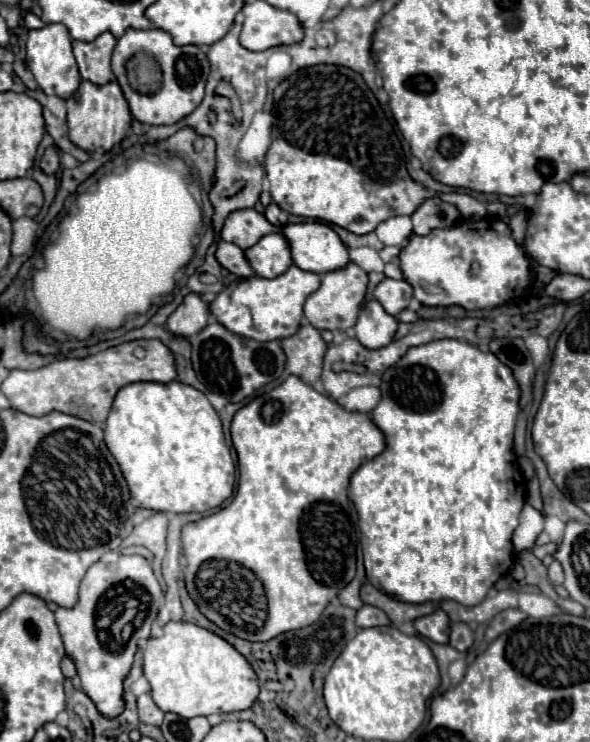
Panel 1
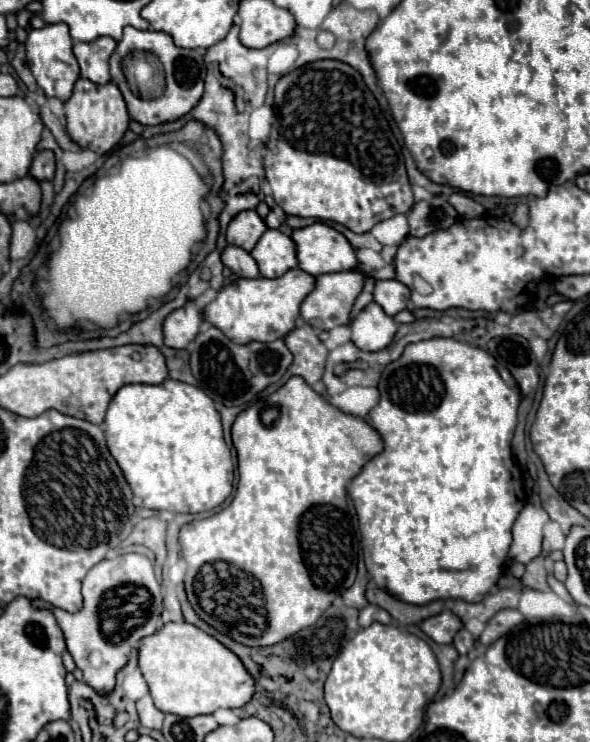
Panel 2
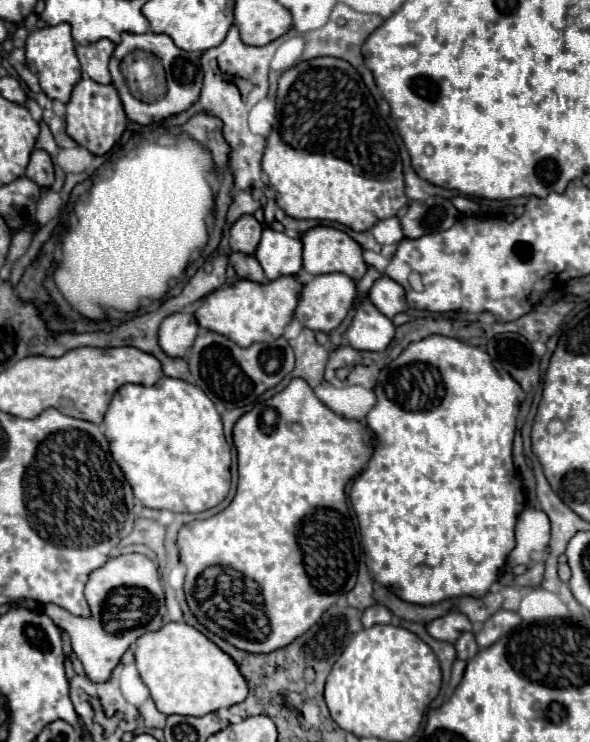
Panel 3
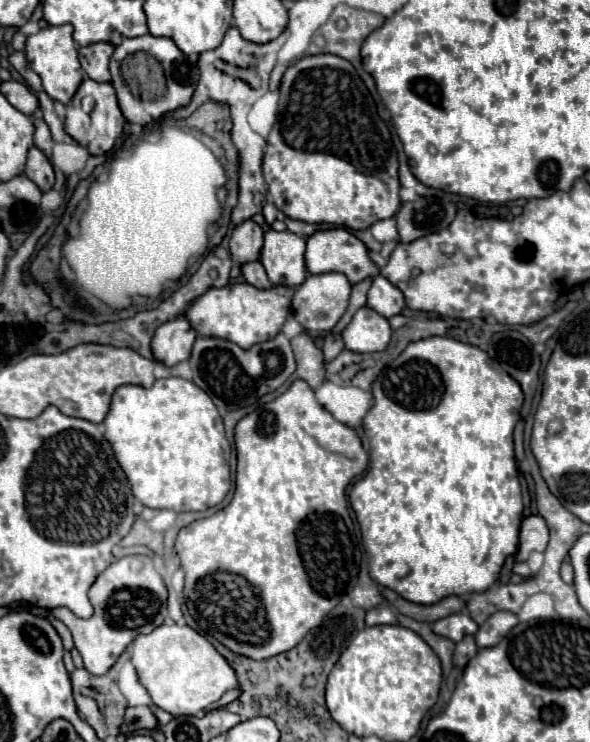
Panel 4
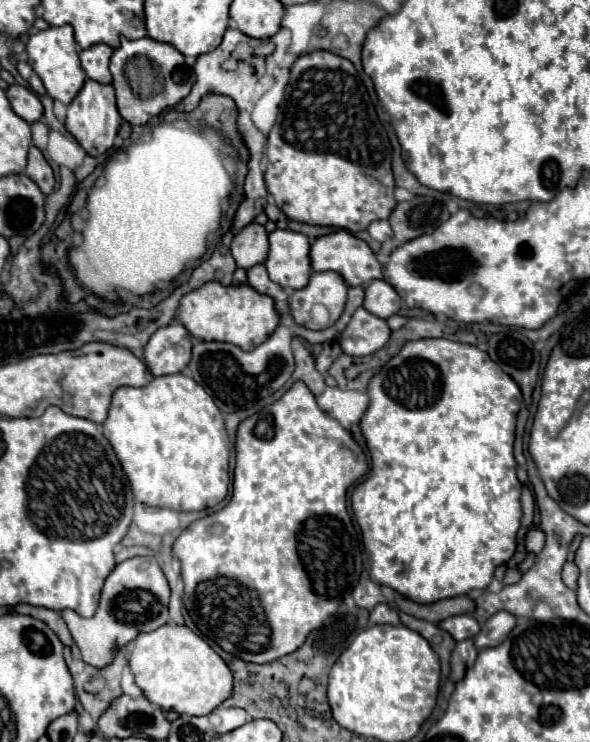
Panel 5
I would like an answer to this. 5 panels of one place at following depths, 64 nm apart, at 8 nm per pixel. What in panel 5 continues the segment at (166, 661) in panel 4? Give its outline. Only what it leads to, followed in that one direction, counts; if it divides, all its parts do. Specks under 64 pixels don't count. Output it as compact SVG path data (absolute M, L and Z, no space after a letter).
M164 624L158 630L142 632L130 650L128 664L136 686L162 710L204 716L210 714L232 694L232 672L224 660L188 626Z

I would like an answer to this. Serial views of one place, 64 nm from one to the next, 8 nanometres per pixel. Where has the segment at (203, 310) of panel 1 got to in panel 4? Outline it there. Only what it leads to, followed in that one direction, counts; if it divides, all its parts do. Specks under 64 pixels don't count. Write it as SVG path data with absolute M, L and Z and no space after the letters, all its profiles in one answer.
M182 316L164 322L162 326L156 328L154 338L150 342L152 356L156 362L162 362L164 366L172 368L182 360L188 360L194 340L196 332L192 332L192 326Z

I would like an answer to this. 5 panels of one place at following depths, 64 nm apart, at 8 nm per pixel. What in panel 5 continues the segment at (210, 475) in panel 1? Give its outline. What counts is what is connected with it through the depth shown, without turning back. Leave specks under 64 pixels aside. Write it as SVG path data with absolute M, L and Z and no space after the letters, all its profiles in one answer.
M184 374L158 376L142 388L118 388L112 396L108 418L104 422L104 436L110 440L130 480L134 498L146 506L170 508L176 512L206 510L220 504L228 494L230 440L222 414L212 396Z

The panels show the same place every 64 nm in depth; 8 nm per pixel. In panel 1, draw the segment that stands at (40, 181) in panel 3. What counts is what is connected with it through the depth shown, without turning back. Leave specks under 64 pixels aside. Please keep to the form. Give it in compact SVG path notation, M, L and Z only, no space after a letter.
M46 148L46 152L44 152L44 156L42 156L42 160L40 160L38 166L40 166L40 170L42 170L44 174L56 174L56 170L58 170L58 166L60 166L56 148Z

